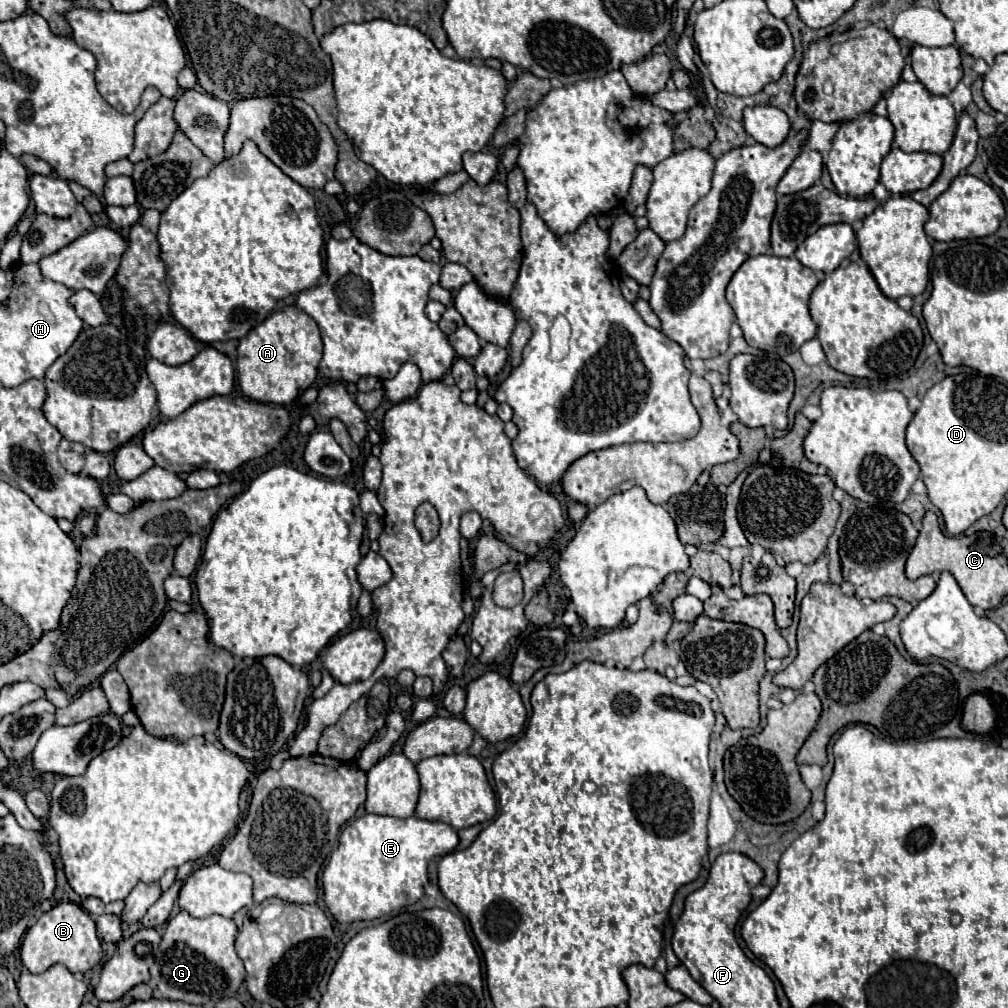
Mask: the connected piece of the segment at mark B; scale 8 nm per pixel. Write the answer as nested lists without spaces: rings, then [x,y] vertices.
[[[59,902],[49,912],[43,912],[39,920],[25,932],[19,958],[31,974],[41,974],[53,964],[65,964],[73,974],[87,972],[103,960],[103,948],[95,932],[95,920],[79,904]]]

